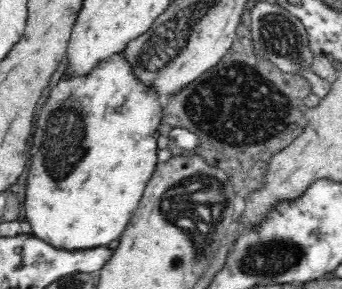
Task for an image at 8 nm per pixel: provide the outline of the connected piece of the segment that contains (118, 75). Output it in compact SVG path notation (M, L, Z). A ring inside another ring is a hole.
M119 52L82 76L67 76L63 66L48 87L34 118L31 166L24 205L32 235L60 250L88 250L122 238L147 182L157 167L158 129L165 100L145 86Z

